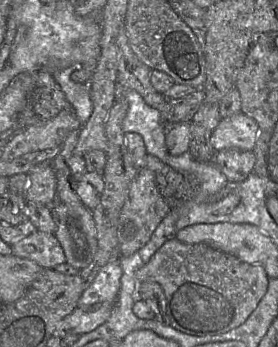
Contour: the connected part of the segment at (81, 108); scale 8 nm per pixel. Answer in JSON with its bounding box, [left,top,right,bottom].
[53,67,93,124]

